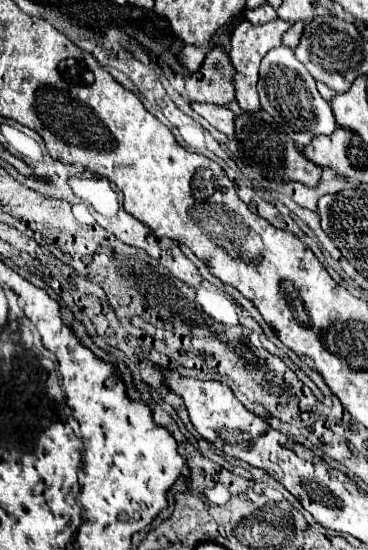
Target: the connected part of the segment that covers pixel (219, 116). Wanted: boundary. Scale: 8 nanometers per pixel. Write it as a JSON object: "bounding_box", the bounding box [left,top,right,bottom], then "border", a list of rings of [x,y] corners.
{"bounding_box":[192,104,234,136],"border":[[[192,104],[192,110],[200,114],[204,120],[208,120],[214,128],[224,132],[226,136],[234,136],[234,114],[228,106],[216,106],[216,104]]]}

